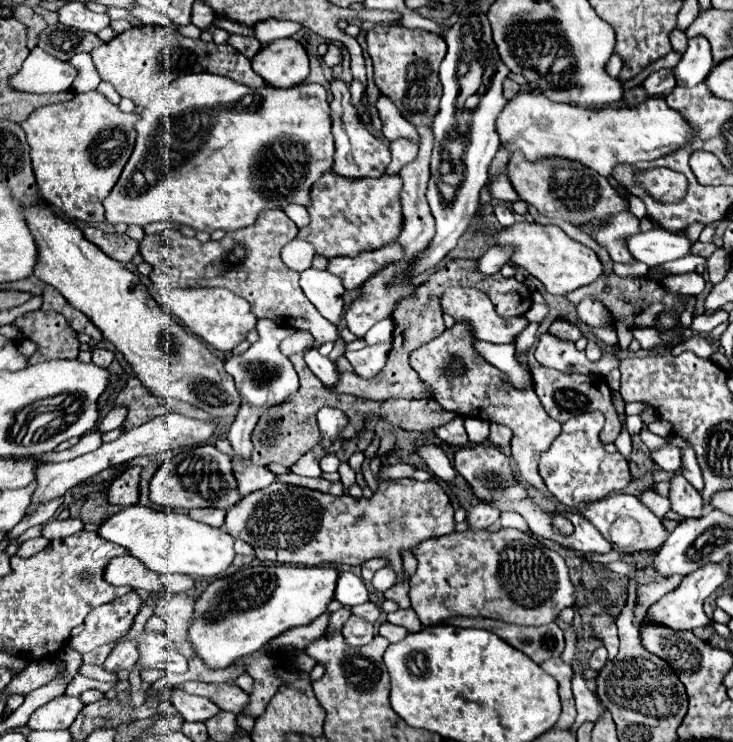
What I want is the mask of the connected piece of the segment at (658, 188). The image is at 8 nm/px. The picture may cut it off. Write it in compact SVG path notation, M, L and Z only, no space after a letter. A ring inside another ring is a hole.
M656 168L656 170L648 170L648 172L640 172L636 174L640 186L654 198L660 202L678 202L686 188L686 176L678 174L674 170L668 168Z

